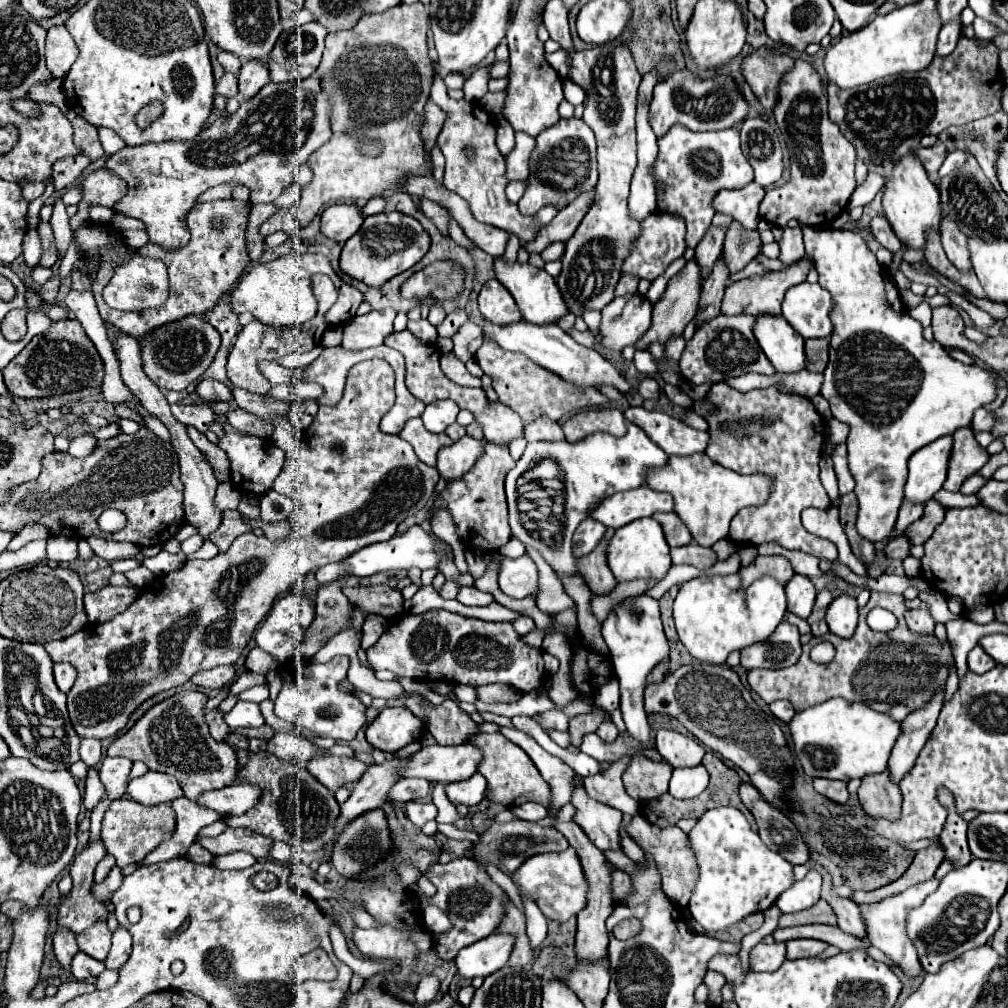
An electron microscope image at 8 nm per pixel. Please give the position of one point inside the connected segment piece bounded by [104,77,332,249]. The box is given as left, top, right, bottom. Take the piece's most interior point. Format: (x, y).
(261, 146)

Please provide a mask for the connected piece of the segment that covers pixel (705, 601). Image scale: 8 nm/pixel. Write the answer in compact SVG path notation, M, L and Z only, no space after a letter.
M738 573L734 575L702 575L686 581L674 601L674 621L680 641L692 657L706 663L724 663L730 651L740 651L760 643L772 635L786 613L784 585L764 575L750 587L742 587Z

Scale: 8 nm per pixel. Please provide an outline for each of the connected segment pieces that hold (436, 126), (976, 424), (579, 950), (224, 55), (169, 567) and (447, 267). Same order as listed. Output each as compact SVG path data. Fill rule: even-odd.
M428 101L426 105L426 121L422 127L422 139L424 139L424 149L430 149L436 145L436 137L442 129L442 123L446 121L446 111L442 111L436 103Z
M980 407L978 409L978 413L974 413L974 419L972 419L972 429L976 429L976 431L990 431L992 427L994 427L994 413L992 411L988 411L988 409L984 409L984 407Z
M556 823L554 825L570 843L570 847L576 849L578 859L582 863L588 887L590 887L590 895L588 895L588 903L586 907L578 913L578 931L576 931L576 959L580 963L594 963L598 959L606 957L606 949L608 949L608 933L606 933L606 919L614 909L614 899L610 895L610 875L612 875L612 867L608 865L606 857L602 851L598 851L598 847L594 847L594 843L590 843L590 839L586 837L586 833L576 827L576 823Z
M220 51L218 61L226 71L232 71L232 73L238 73L238 69L242 67L242 59L238 59L234 53L228 53L228 51Z
M160 551L158 555L154 557L148 557L142 561L142 565L146 569L150 569L156 577L162 577L166 573L172 573L176 571L178 567L182 567L186 561L186 555L184 553L178 553L178 555L172 555L172 553L166 553L166 551Z
M436 261L422 269L420 273L414 273L402 287L402 297L412 299L424 299L434 297L436 301L454 299L462 291L462 279L464 275L448 261Z

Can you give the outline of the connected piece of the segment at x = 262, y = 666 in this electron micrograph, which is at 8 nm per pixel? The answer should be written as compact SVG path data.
M254 647L254 649L248 653L248 657L246 657L246 661L244 661L244 667L246 667L248 671L252 671L252 673L268 673L268 671L272 671L272 669L278 669L278 661L276 661L270 653L262 651L260 647Z

